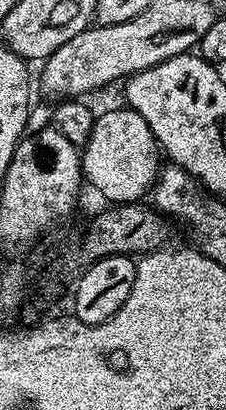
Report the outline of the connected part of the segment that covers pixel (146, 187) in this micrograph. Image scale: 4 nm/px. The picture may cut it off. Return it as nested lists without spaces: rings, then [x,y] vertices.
[[[126,105],[104,115],[96,114],[93,133],[89,133],[89,141],[81,148],[84,180],[91,182],[111,205],[138,204],[155,186],[155,177],[161,170],[159,159],[161,148],[149,125],[145,125],[145,117]]]

